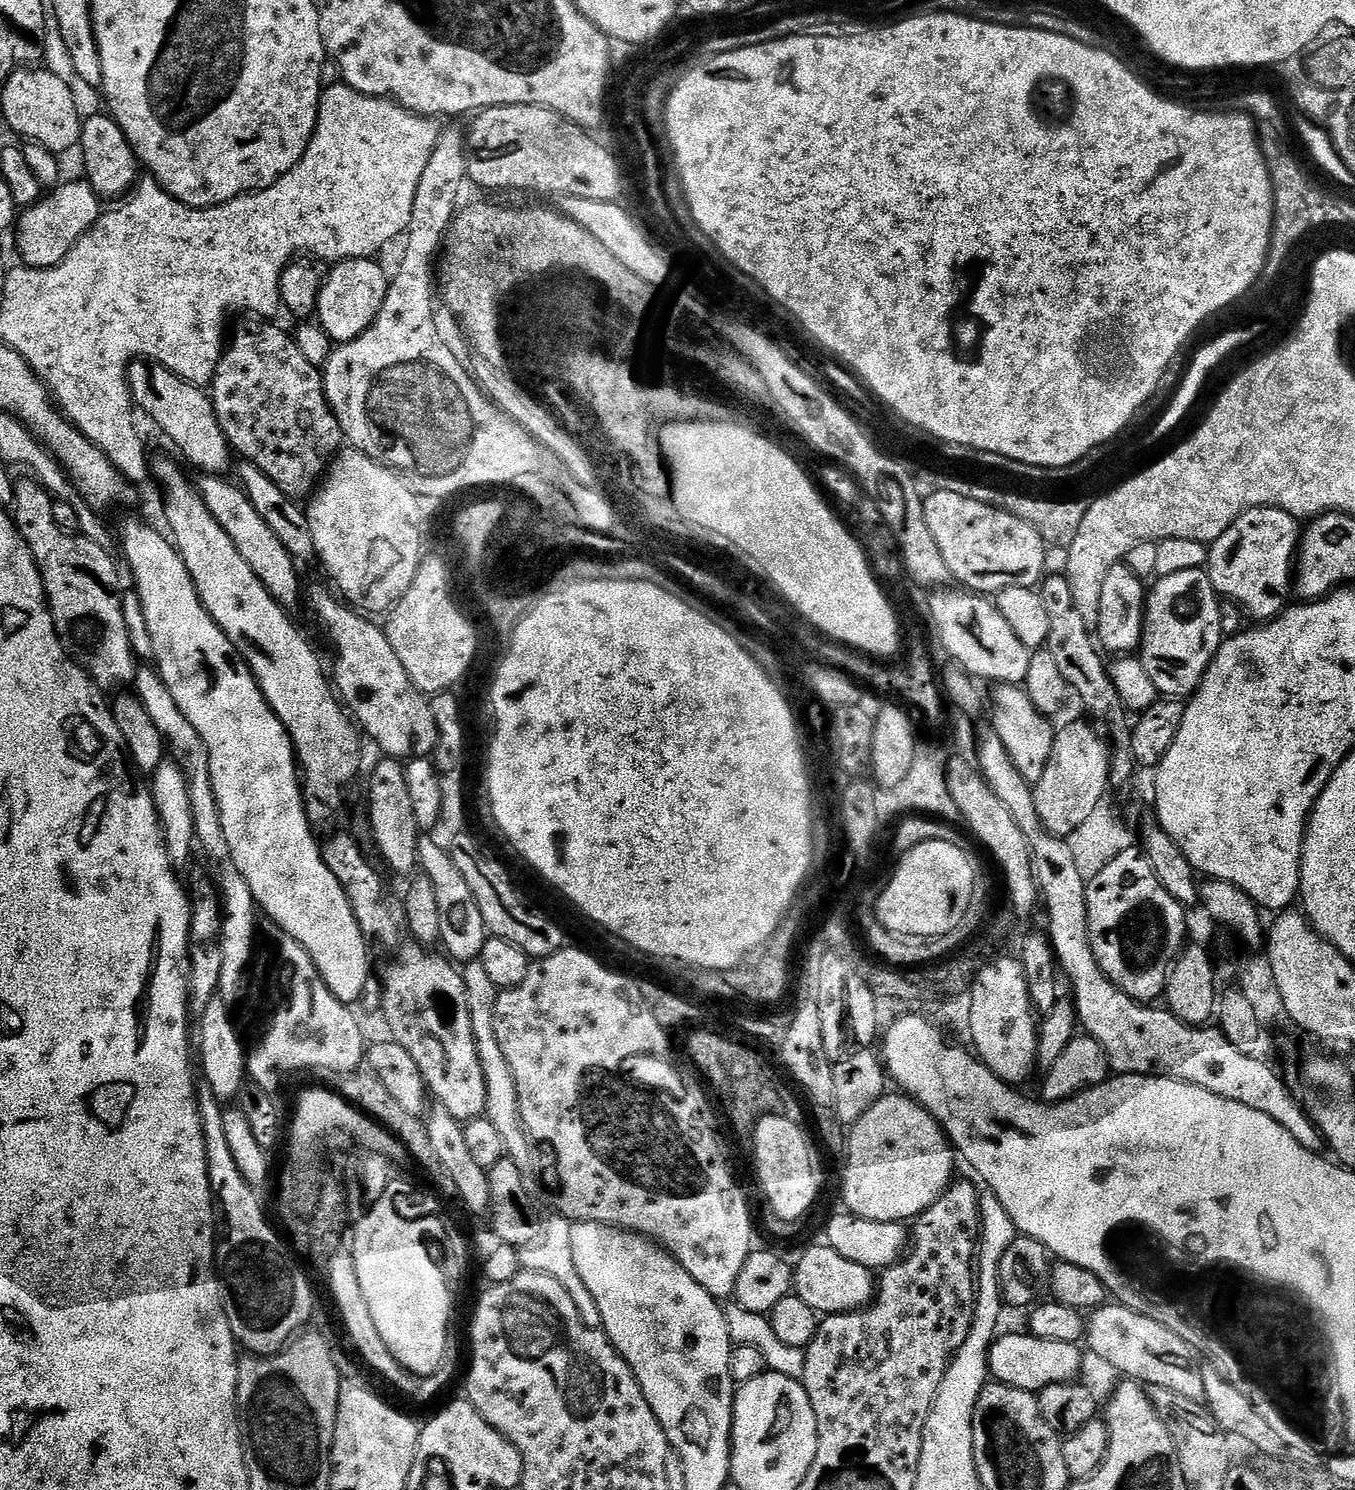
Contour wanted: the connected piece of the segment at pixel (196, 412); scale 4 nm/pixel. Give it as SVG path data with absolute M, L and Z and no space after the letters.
M143 358L128 365L128 385L132 391L133 405L141 413L144 411L172 439L173 446L194 467L201 468L201 473L224 476L231 468L233 471L232 445L218 422L211 395L201 385L186 382L170 369Z

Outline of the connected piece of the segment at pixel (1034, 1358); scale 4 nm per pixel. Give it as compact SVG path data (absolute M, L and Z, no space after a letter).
M1031 1334L997 1336L988 1351L988 1371L993 1381L1035 1394L1051 1384L1075 1381L1080 1372L1080 1350L1080 1344L1046 1342L1046 1338Z

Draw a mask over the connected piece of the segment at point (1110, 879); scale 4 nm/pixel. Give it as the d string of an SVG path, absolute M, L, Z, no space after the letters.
M1133 846L1114 857L1108 865L1099 870L1096 877L1087 881L1086 918L1090 926L1090 946L1098 966L1118 990L1130 998L1141 1002L1156 1002L1165 995L1168 987L1168 974L1186 947L1190 933L1187 930L1188 913L1185 905L1180 904L1158 882L1158 874L1150 866L1148 857L1139 847Z

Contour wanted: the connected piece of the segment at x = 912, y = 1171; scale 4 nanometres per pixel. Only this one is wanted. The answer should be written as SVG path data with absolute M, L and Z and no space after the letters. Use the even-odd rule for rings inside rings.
M886 1094L878 1102L874 1102L874 1106L870 1106L870 1110L866 1110L866 1114L862 1114L862 1118L857 1124L851 1125L850 1132L852 1137L848 1140L848 1165L844 1168L844 1204L849 1213L854 1216L861 1216L867 1220L874 1222L912 1222L917 1216L922 1215L931 1204L938 1202L938 1198L948 1189L952 1183L956 1172L956 1160L958 1164L958 1156L952 1147L952 1141L944 1134L944 1129L940 1127L929 1112L922 1107L918 1101L912 1099L907 1094Z

